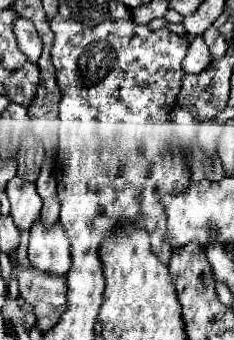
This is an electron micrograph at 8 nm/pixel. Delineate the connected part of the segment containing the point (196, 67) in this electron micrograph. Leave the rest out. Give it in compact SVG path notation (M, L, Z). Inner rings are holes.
M194 37L194 41L190 43L190 49L182 61L182 69L186 73L202 73L210 63L210 51L208 45L204 43L202 37Z

